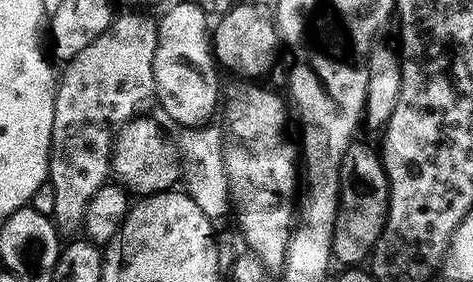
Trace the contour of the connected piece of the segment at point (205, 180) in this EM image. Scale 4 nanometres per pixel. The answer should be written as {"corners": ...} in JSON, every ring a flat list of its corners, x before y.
{"corners":[[168,114,161,117,160,123,162,131,174,141,182,161,181,187,192,198,192,202,196,202,196,206,200,206,200,210,208,214,210,220,221,221,222,211,231,207,223,129,221,132,215,126,189,128]]}

